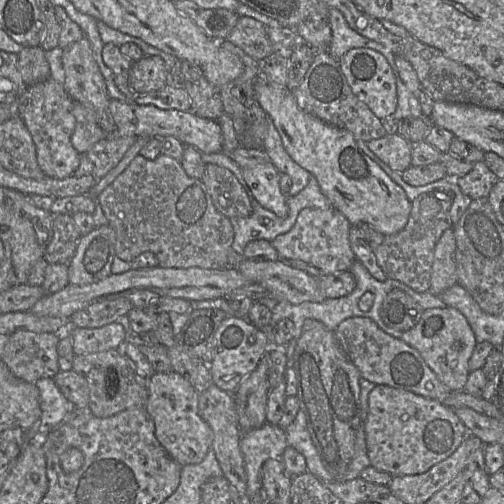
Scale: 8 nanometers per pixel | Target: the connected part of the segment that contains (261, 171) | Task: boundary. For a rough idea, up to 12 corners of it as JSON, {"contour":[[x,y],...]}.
{"contour":[[271,162],[243,167],[258,203],[288,216],[287,194]]}

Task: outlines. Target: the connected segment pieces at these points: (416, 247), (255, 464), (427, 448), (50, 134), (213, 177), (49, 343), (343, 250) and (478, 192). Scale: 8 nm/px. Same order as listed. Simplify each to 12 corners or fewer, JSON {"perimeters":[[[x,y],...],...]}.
{"perimeters":[[[421,195],[407,224],[384,235],[357,226],[387,278],[429,291],[436,244],[454,225],[453,196],[421,239],[416,237]],[[266,422],[239,446],[249,498],[261,495],[262,466],[282,459],[285,429]],[[387,385],[368,397],[370,466],[416,475],[470,435],[452,408]],[[51,78],[24,86],[18,115],[46,176],[74,174],[73,100]],[[207,163],[201,178],[217,211],[251,215],[235,175]],[[21,328],[1,360],[26,382],[60,370],[58,333]],[[302,209],[271,241],[279,260],[322,277],[356,260],[339,211]],[[484,161],[454,179],[471,200],[488,198],[499,179]]]}

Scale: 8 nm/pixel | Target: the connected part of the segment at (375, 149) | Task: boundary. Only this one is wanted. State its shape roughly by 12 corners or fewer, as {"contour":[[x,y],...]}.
{"contour":[[397,133],[367,142],[389,168],[411,166],[413,144]]}

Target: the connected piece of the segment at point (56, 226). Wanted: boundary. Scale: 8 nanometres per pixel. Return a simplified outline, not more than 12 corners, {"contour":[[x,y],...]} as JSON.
{"contour":[[53,214],[43,258],[68,263],[81,233],[70,214]]}

